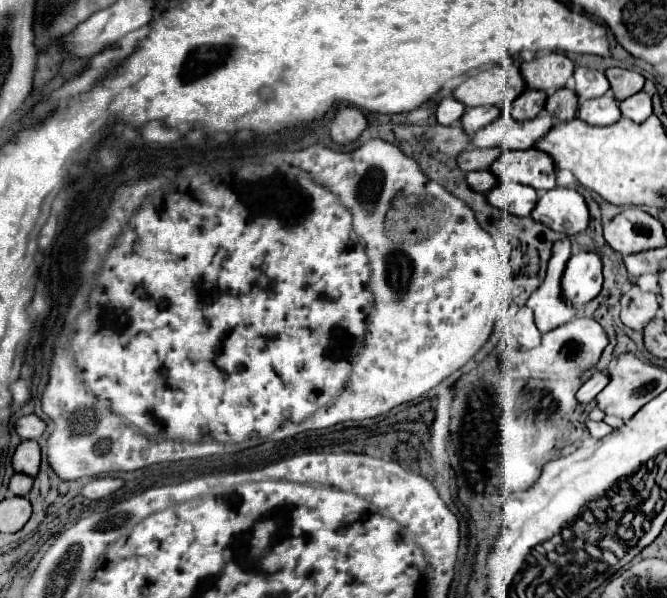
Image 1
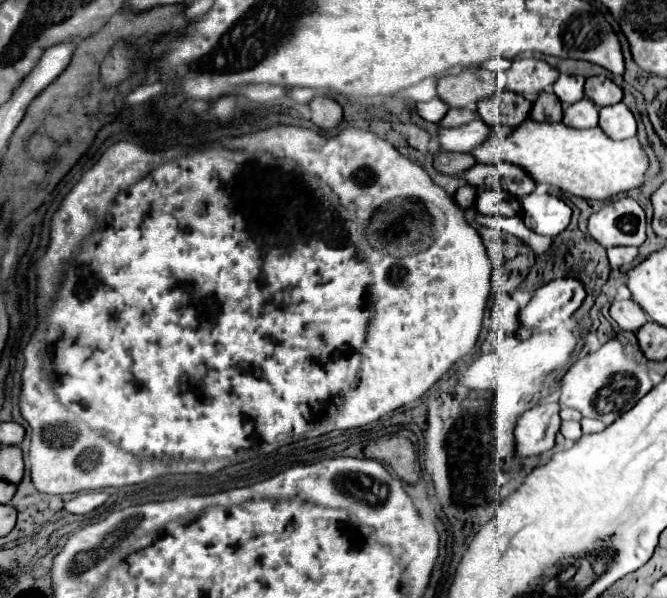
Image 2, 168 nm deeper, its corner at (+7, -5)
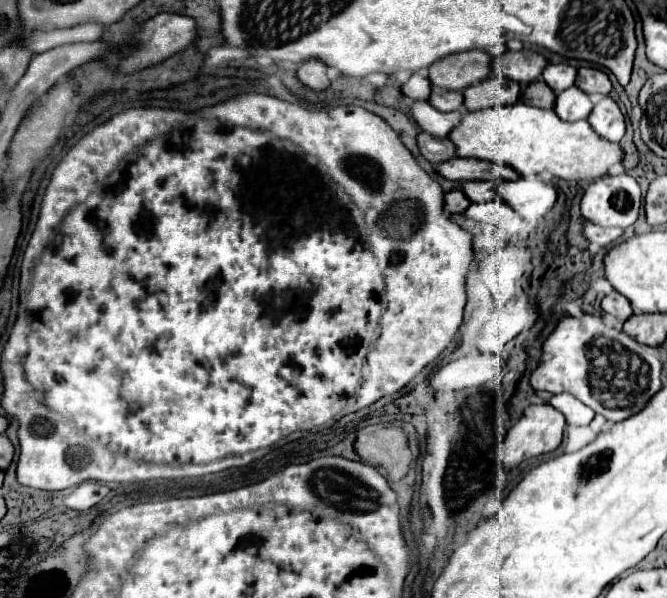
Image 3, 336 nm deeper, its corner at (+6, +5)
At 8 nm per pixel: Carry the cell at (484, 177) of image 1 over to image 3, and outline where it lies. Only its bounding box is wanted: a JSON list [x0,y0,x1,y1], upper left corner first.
[445,189,469,215]

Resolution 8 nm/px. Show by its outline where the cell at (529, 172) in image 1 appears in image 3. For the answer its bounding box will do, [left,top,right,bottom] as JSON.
[435,157,519,181]

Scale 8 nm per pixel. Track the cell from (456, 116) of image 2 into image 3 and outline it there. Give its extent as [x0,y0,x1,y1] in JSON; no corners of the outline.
[429,87,463,111]

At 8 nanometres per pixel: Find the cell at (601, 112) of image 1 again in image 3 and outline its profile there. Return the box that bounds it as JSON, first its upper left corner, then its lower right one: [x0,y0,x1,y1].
[555,87,593,121]

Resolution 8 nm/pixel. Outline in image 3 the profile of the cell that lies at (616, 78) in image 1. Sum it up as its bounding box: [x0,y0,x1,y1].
[575,67,611,95]

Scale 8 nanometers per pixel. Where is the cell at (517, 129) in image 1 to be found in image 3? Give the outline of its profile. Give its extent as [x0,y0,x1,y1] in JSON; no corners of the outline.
[411,101,461,137]

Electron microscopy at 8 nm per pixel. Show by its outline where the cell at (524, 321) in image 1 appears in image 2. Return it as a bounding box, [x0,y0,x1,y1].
[492,293,520,337]

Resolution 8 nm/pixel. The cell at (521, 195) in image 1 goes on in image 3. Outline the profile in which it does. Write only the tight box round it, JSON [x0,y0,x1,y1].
[459,181,497,203]

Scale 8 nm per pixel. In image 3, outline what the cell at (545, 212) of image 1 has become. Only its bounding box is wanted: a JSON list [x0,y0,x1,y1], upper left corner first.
[505,177,557,221]

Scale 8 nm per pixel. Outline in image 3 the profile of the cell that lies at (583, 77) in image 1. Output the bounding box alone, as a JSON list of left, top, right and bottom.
[543,63,577,95]

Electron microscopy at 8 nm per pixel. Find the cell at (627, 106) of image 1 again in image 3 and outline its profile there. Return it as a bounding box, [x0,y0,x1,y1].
[587,97,627,143]

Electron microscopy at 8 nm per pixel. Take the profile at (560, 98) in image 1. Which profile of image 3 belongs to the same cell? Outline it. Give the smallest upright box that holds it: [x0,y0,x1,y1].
[521,79,555,109]

